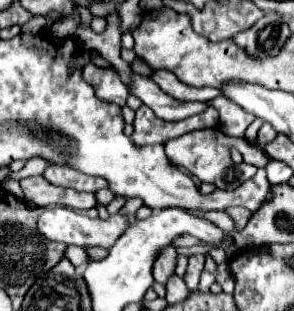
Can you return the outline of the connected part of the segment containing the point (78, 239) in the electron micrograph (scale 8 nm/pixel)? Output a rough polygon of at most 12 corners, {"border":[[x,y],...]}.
{"border":[[45,207],[39,231],[65,245],[111,249],[127,229],[121,213],[107,221],[69,207]]}

